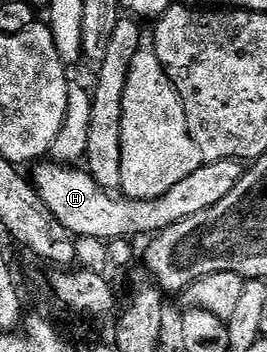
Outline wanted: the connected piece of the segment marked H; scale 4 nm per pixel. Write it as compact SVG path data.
M236 158L205 162L187 180L179 180L171 192L163 192L163 196L151 200L114 196L89 175L88 170L73 164L41 160L32 167L31 181L39 192L43 204L55 212L55 220L63 224L69 233L82 238L95 236L110 240L112 238L136 239L136 234L156 235L171 228L171 224L179 224L179 220L187 220L187 216L195 216L195 212L203 212L214 204L219 204L223 196L228 196L231 188L239 184L245 175L246 167Z

